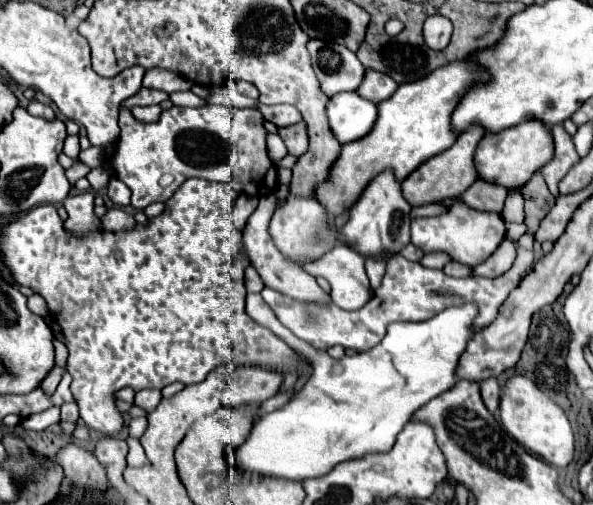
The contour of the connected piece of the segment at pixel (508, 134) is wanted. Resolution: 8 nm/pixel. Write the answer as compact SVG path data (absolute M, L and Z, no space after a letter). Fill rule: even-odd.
M525 122L521 126L503 130L499 134L485 136L475 150L475 170L481 180L499 184L507 190L521 188L529 178L553 156L553 138L549 134L547 126L541 126L541 122Z

